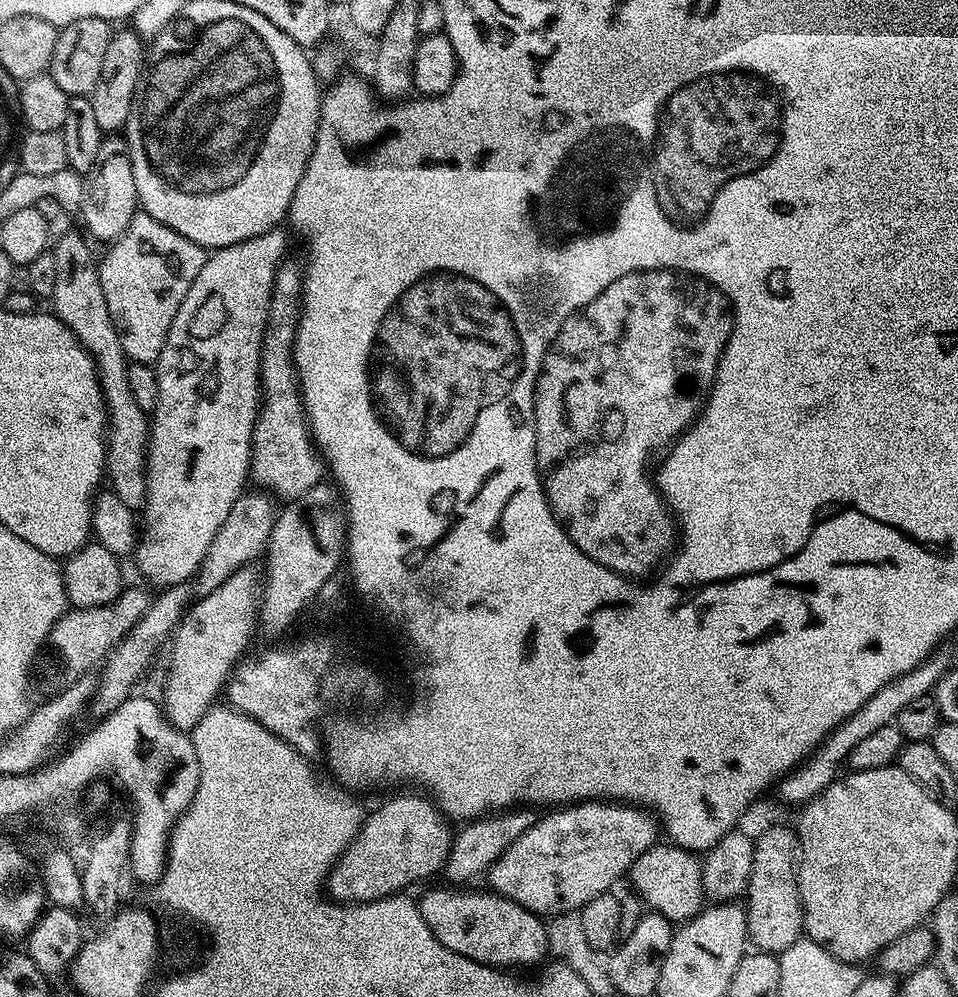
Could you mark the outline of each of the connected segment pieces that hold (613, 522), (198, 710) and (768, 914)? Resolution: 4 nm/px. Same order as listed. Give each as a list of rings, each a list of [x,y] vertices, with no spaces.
[[[641,268],[639,272],[631,272],[610,282],[610,286],[606,286],[606,290],[598,294],[598,298],[586,302],[586,306],[572,312],[566,322],[562,322],[558,334],[548,345],[548,353],[544,355],[544,363],[541,364],[540,374],[536,377],[536,471],[540,474],[544,496],[552,507],[552,515],[564,527],[564,533],[571,538],[574,546],[578,546],[578,550],[582,550],[582,554],[586,554],[594,562],[606,566],[620,576],[651,577],[673,555],[677,547],[678,525],[668,505],[664,503],[650,472],[648,476],[648,463],[655,452],[663,453],[669,445],[679,440],[681,434],[700,415],[706,397],[712,390],[712,384],[716,381],[718,362],[724,357],[724,348],[731,333],[732,309],[728,299],[711,282],[670,268]]]
[[[256,566],[243,568],[230,574],[218,590],[200,596],[180,619],[170,641],[172,657],[168,660],[168,677],[162,680],[162,712],[173,729],[191,733],[219,701],[216,699],[219,696],[221,699],[228,677],[249,651],[252,627],[255,629],[258,624],[261,591],[261,569]]]
[[[772,824],[755,841],[754,870],[750,870],[746,893],[748,939],[757,952],[779,954],[804,936],[804,907],[796,877],[798,836],[784,824]]]

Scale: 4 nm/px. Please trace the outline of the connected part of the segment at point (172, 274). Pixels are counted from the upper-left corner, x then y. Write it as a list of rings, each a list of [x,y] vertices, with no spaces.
[[[142,210],[130,218],[124,233],[107,248],[108,253],[98,260],[100,285],[102,294],[106,294],[106,310],[110,310],[110,318],[120,335],[124,355],[135,363],[137,360],[140,364],[155,365],[170,334],[170,322],[174,322],[174,314],[178,314],[186,290],[194,286],[194,278],[198,278],[198,270],[202,270],[205,249]]]

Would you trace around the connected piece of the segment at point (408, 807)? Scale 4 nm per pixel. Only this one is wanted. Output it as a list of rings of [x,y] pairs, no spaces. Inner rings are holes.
[[[416,795],[420,796],[396,796],[365,815],[360,833],[349,842],[344,853],[337,858],[335,868],[328,874],[326,892],[331,899],[341,904],[374,902],[403,893],[411,884],[416,884],[435,872],[437,875],[443,869],[450,854],[453,829],[448,829],[449,821],[427,795]]]

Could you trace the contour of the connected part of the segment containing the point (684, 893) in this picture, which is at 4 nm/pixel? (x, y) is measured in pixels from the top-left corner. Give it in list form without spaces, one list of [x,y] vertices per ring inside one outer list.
[[[657,842],[633,862],[627,879],[632,880],[631,891],[651,911],[659,912],[667,920],[683,922],[699,916],[705,907],[702,872],[702,860],[697,853],[687,852],[685,848],[678,848],[671,842]]]

